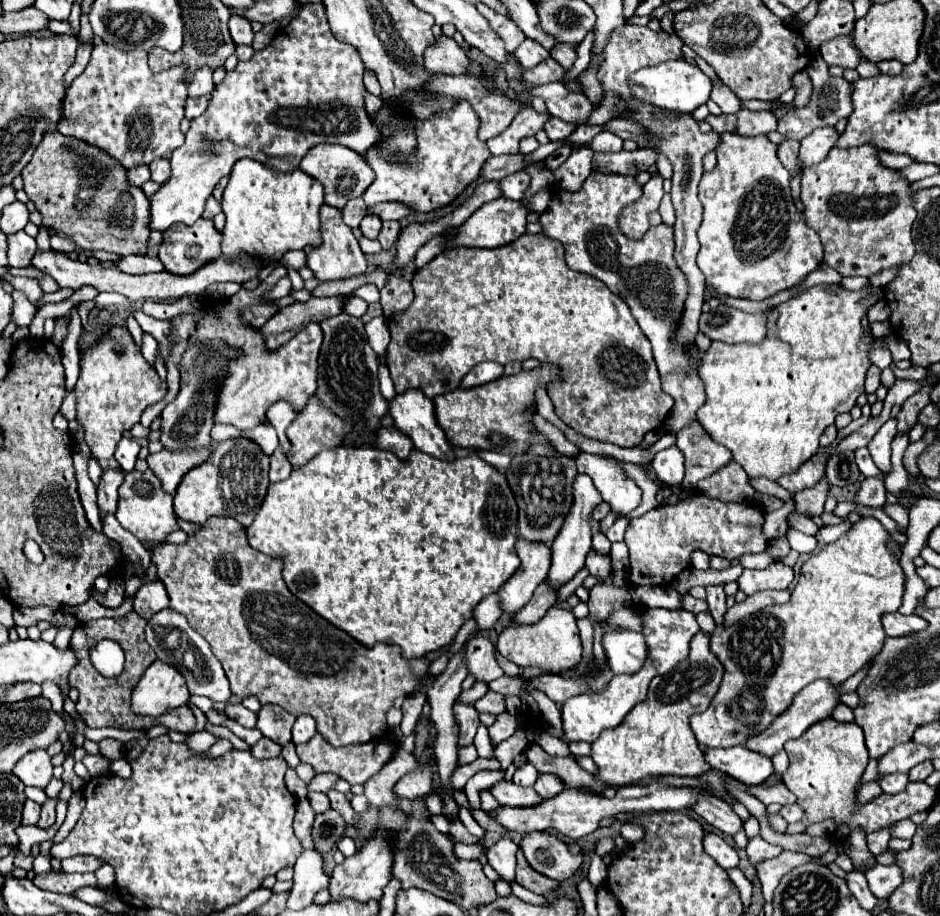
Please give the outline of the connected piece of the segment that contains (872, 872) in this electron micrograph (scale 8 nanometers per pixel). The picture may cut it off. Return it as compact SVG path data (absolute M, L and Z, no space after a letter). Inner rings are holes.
M876 864L866 872L866 878L868 878L872 894L880 900L890 898L890 894L904 882L904 876L896 864L892 864L892 866Z

